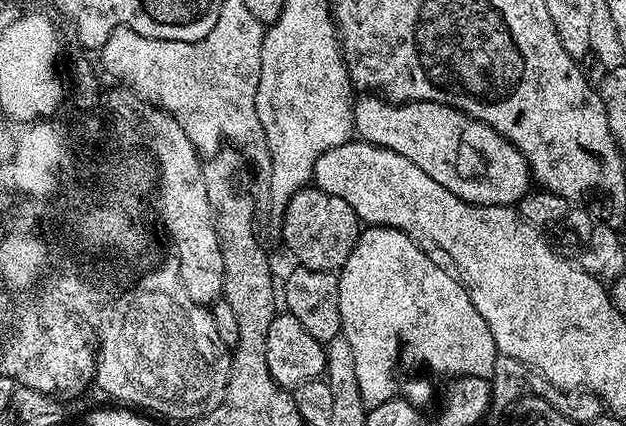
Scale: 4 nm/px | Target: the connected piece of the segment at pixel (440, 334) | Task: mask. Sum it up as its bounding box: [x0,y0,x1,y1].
[338,226,500,408]

